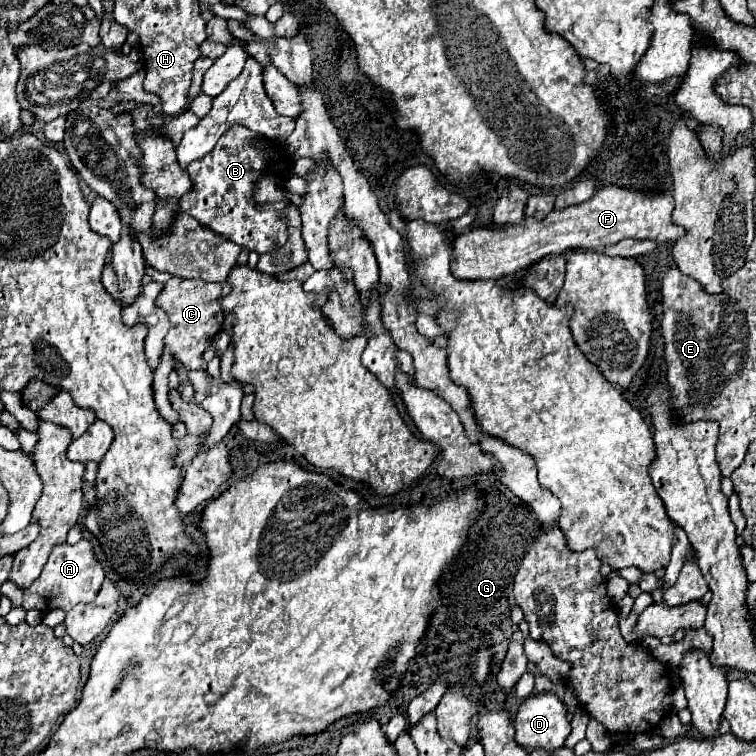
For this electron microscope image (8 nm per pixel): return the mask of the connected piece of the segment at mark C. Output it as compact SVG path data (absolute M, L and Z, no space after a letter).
M171 279L159 299L155 301L157 307L161 307L169 321L171 321L171 329L167 333L165 339L165 347L171 347L175 359L179 359L185 369L193 371L193 369L207 369L207 363L203 361L203 353L205 349L211 345L213 337L221 331L223 325L223 307L221 307L221 297L227 295L227 291L231 291L231 285L227 281L221 283L209 283L209 281L197 281L197 279Z

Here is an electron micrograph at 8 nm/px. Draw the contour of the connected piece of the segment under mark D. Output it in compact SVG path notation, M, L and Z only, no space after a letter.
M539 693L539 695L527 697L519 707L519 713L515 715L515 731L517 731L515 741L529 751L545 749L547 755L553 755L555 749L565 745L565 739L571 733L571 725L565 715L567 715L567 709L563 701L557 699L555 693Z

